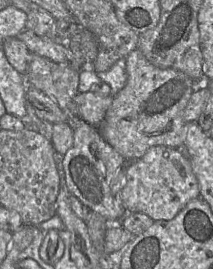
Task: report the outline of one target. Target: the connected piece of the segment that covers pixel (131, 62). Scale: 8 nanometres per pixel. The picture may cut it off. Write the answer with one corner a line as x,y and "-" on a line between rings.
137,48
126,57
126,74
125,86
113,96
112,104
98,127
102,138
124,158
126,163
140,159
153,146
183,149
183,111
197,83
179,70
154,66

